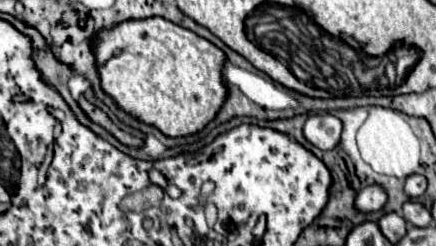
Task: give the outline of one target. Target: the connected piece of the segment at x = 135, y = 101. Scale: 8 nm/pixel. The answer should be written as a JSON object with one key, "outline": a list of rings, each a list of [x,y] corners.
{"outline":[[[147,18],[147,20],[127,20],[111,30],[103,30],[93,40],[93,50],[97,56],[97,66],[101,74],[103,90],[113,96],[121,110],[133,114],[135,118],[159,128],[165,136],[189,136],[207,126],[221,108],[225,100],[225,86],[221,78],[221,66],[225,56],[205,38],[193,34],[187,28],[181,28],[165,18]]]}

